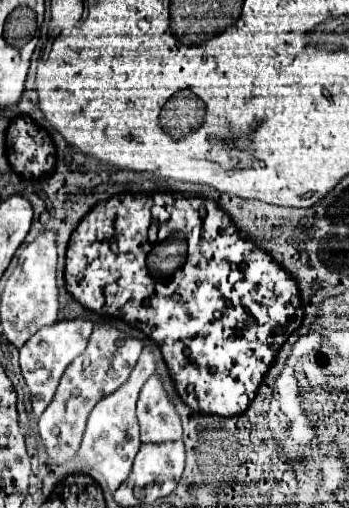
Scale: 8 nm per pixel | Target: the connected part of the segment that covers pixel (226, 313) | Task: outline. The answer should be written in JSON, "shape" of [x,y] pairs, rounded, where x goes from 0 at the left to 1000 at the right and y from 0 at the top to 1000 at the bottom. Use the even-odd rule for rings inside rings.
{"shape":[[[347,380],[347,388],[284,396],[198,470],[186,553],[192,573],[232,600],[398,644],[461,683],[501,762],[547,805],[639,821],[685,817],[713,801],[794,687],[868,636],[874,620],[851,553],[759,490],[691,459],[622,396],[519,380]],[[496,459],[530,463],[530,518],[473,553],[444,549],[421,530],[421,502]]]}

